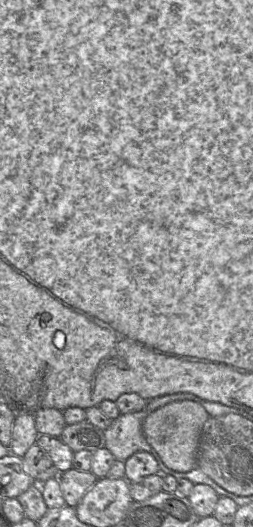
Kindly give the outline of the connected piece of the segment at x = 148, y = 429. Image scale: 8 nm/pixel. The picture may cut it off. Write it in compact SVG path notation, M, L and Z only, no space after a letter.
M175 401L150 413L142 423L142 432L146 441L169 469L186 473L197 467L200 437L209 416L204 407L197 402Z

